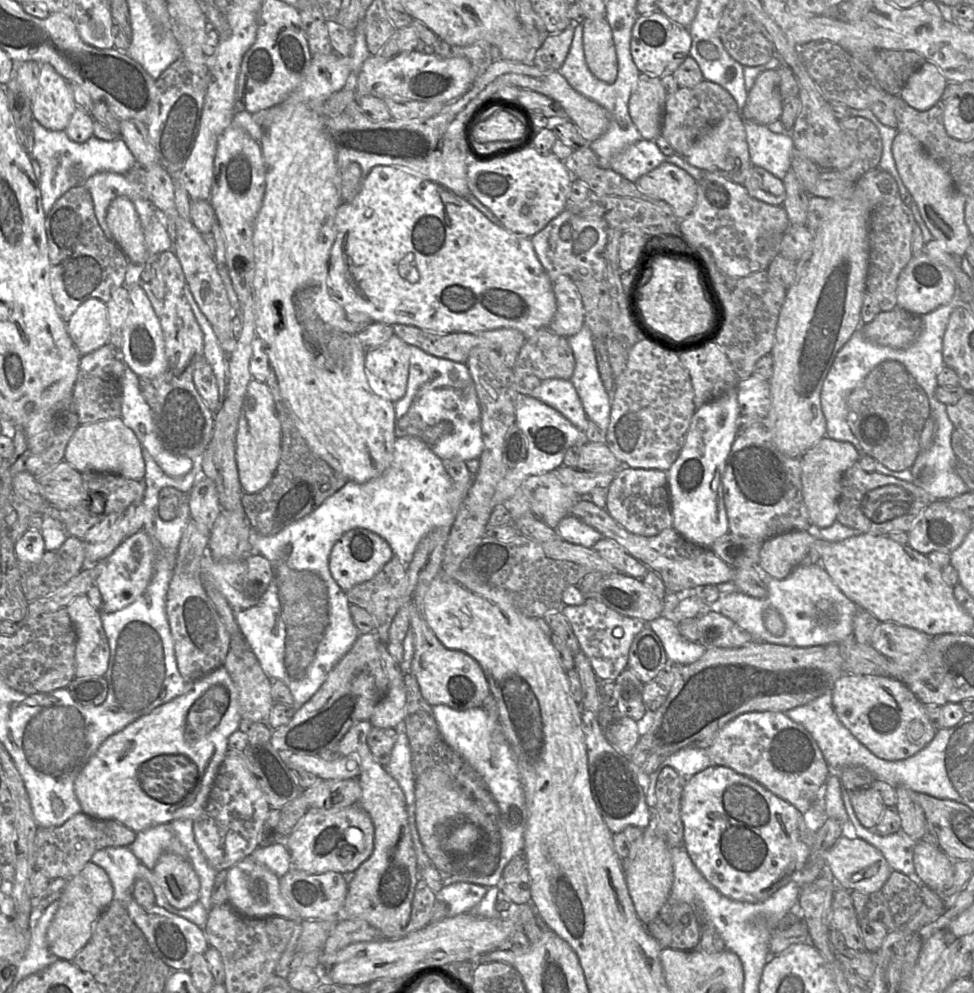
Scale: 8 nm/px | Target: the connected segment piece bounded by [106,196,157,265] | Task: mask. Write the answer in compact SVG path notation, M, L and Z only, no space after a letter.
M118 196L111 201L107 208L106 223L112 236L111 240L121 249L130 263L143 265L147 263L150 258L157 257L150 256L146 249L144 233L139 217L133 203L129 199Z

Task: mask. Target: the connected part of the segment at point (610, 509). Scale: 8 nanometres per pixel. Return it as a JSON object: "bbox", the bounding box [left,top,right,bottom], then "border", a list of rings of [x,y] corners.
{"bbox":[605,466,673,536],"border":[[[622,466],[606,490],[605,509],[619,525],[633,534],[654,536],[673,527],[667,472]]]}

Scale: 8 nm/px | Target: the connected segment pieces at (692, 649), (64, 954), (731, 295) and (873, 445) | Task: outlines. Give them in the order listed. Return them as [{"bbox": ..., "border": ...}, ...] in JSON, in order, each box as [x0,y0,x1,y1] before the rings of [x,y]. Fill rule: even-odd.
[{"bbox":[649,617,706,664],"border":[[[658,617],[649,622],[649,627],[661,640],[670,664],[691,664],[705,653],[706,648],[686,640],[673,621]]]},{"bbox":[47,862,113,962],"border":[[[92,862],[86,864],[77,876],[68,881],[59,899],[59,909],[47,931],[50,952],[58,960],[72,962],[89,942],[95,922],[113,900],[113,887],[106,872]]]},{"bbox":[697,248,788,379],"border":[[[699,248],[697,251],[704,257],[726,309],[725,324],[716,343],[728,357],[738,379],[746,379],[753,375],[757,360],[771,353],[776,325],[788,288],[773,280],[767,270],[745,277],[729,276],[716,267],[708,249]]]},{"bbox":[847,360,930,471],"border":[[[895,360],[876,366],[847,399],[847,421],[865,455],[892,471],[912,468],[921,452],[920,438],[930,415],[928,395],[908,370]]]}]

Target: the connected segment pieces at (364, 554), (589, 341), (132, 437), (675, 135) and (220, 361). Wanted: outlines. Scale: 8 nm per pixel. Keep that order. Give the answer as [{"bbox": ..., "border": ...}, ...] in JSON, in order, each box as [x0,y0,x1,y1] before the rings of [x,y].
[{"bbox":[329,528,393,592],"border":[[[354,528],[342,534],[333,545],[329,555],[329,570],[340,588],[347,592],[355,585],[376,576],[393,555],[390,545],[384,538],[365,528]]]},{"bbox":[568,325,611,435],"border":[[[583,325],[581,330],[568,337],[575,359],[571,377],[588,419],[606,435],[610,422],[611,400],[600,378],[594,348],[594,336]]]},{"bbox":[64,416,145,480],"border":[[[121,416],[80,424],[66,447],[64,460],[82,473],[87,471],[112,473],[134,480],[143,480],[145,476],[142,444],[134,431],[123,422]]]},{"bbox":[661,80,738,157],"border":[[[703,80],[692,88],[680,87],[667,95],[661,125],[663,136],[674,150],[683,157],[711,127],[721,121],[728,113],[738,112],[738,105],[732,95],[716,83]]]},{"bbox":[184,285,226,401],"border":[[[187,285],[184,290],[184,297],[187,303],[190,305],[195,318],[204,334],[203,355],[212,368],[219,387],[220,400],[223,401],[223,398],[226,394],[226,355],[219,346],[217,337],[213,332],[209,321],[200,310],[193,295],[187,288]]]}]

